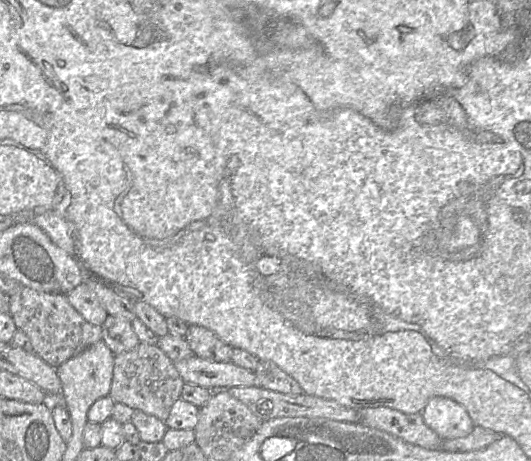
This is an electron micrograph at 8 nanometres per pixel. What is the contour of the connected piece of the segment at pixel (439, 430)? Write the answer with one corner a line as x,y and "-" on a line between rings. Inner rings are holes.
448,397
431,398
421,414
426,425
434,430
441,439
465,437
474,428
467,410

